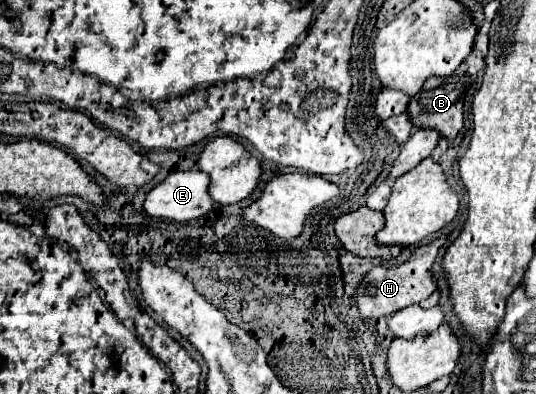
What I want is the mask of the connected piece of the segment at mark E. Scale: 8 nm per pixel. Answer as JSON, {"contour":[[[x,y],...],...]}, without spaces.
{"contour":[[[201,170],[171,172],[165,180],[161,180],[145,194],[145,202],[143,202],[143,210],[149,216],[161,218],[161,220],[173,220],[173,222],[195,220],[219,206],[221,204],[215,204],[215,200],[211,200],[211,196],[207,194],[207,174],[203,174]]]}

